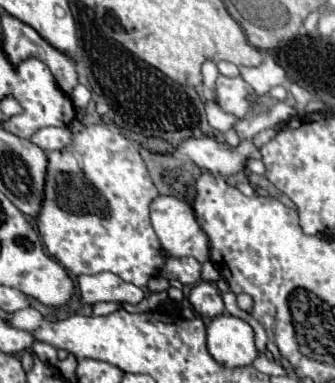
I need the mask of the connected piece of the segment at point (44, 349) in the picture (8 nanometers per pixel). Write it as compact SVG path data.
M34 343L32 345L32 351L38 355L40 361L44 361L48 365L56 365L56 361L58 361L56 349L52 345L48 345L48 343Z

